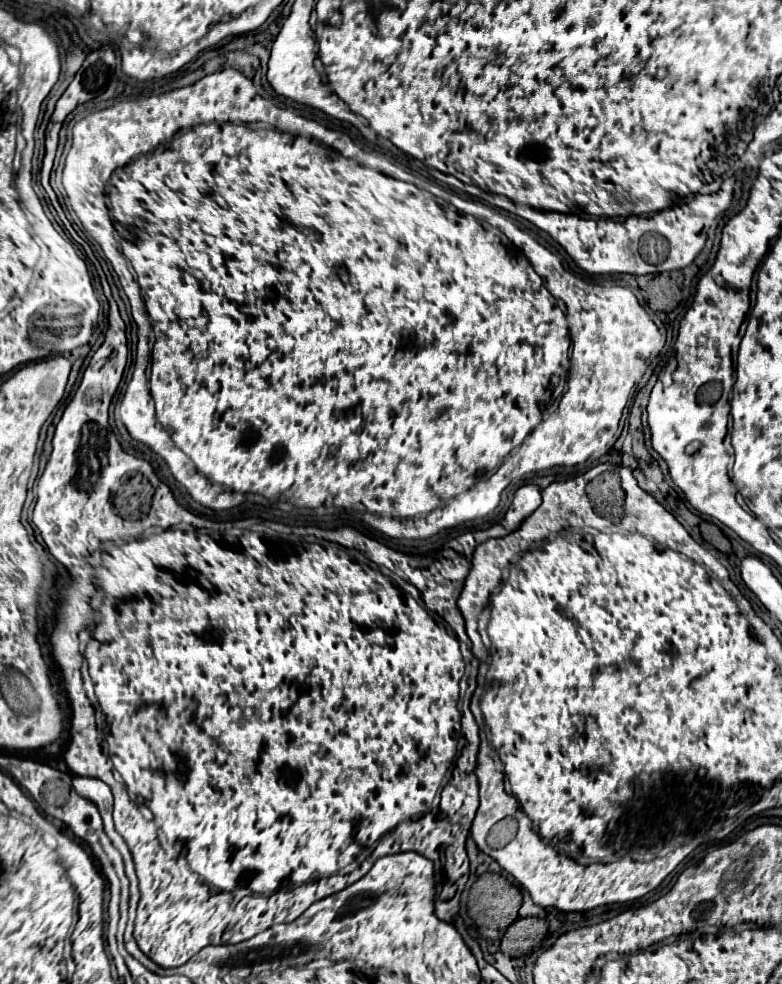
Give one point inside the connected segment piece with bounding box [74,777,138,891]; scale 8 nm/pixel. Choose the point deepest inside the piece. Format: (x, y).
(90, 787)

